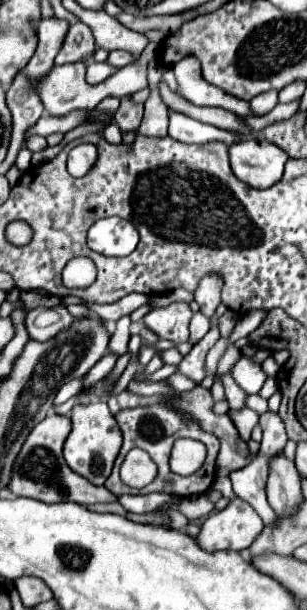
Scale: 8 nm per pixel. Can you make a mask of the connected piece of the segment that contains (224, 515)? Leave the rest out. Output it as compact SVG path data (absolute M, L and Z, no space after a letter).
M217 477L211 487L221 491L225 497L231 497L231 503L223 511L213 513L213 515L209 515L205 519L205 523L201 525L201 531L197 535L199 547L205 549L205 551L211 551L211 553L213 551L225 551L225 549L229 549L229 551L243 551L243 549L247 549L253 543L253 539L261 533L261 529L263 529L261 517L253 511L253 507L249 507L247 503L241 503L241 499L237 499L231 493L231 483L229 483L227 477Z

